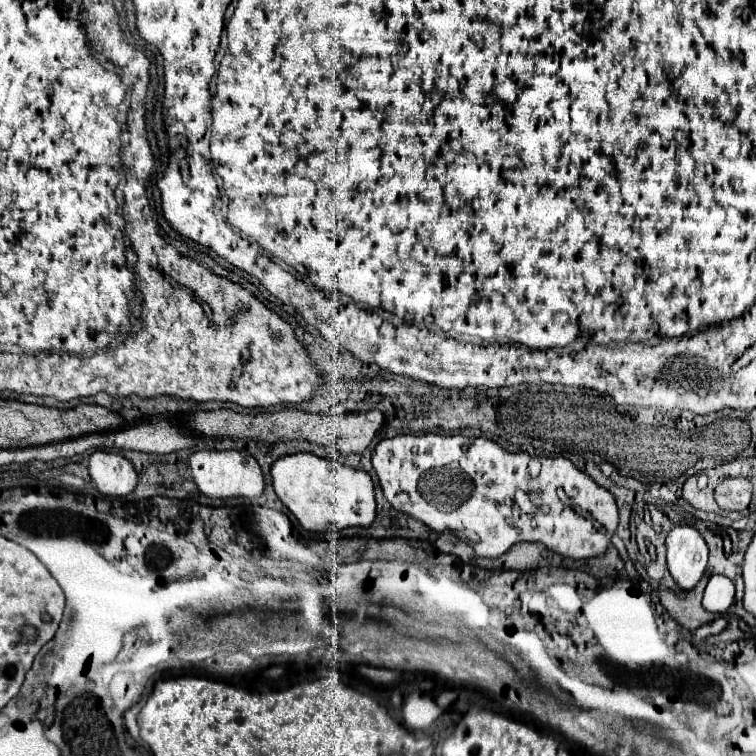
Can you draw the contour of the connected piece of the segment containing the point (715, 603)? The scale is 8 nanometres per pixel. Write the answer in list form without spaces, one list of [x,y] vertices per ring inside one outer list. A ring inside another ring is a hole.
[[[712,575],[704,591],[704,609],[712,613],[724,613],[734,601],[734,581],[724,575]]]

